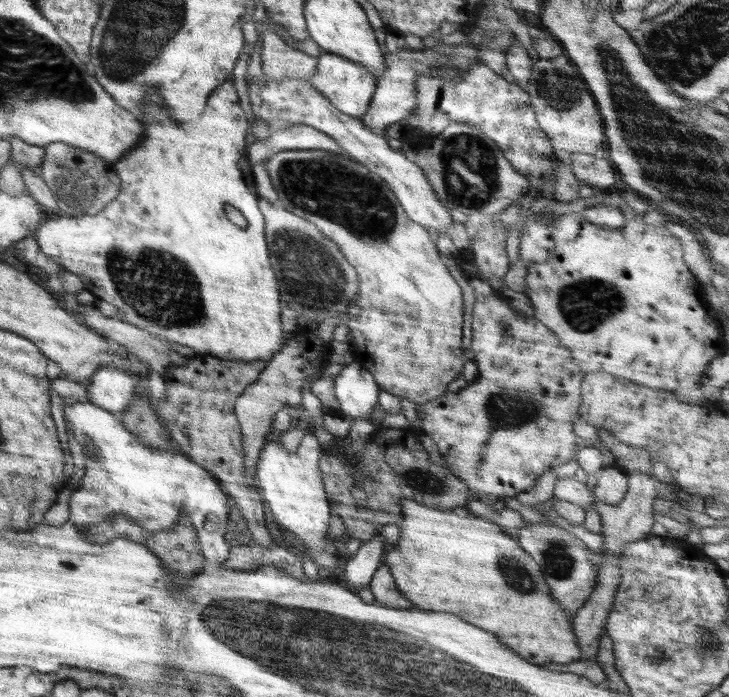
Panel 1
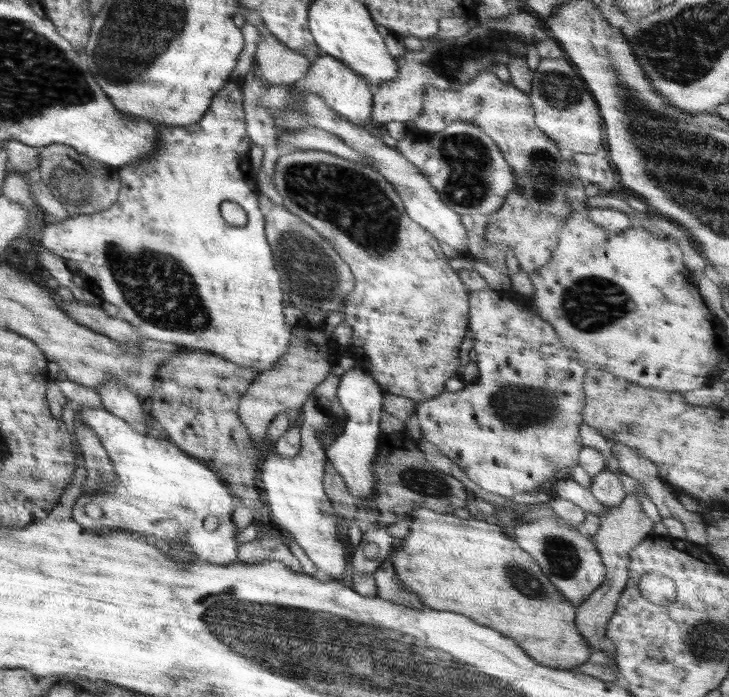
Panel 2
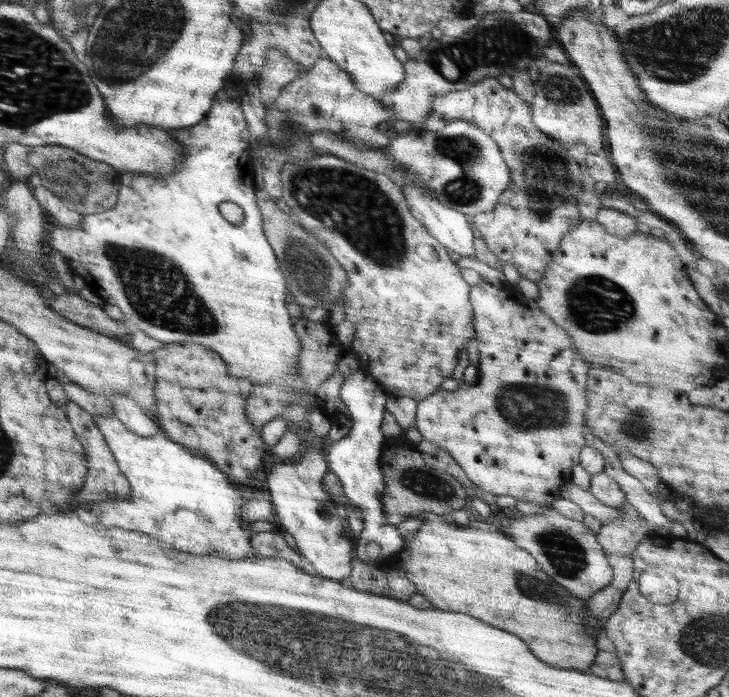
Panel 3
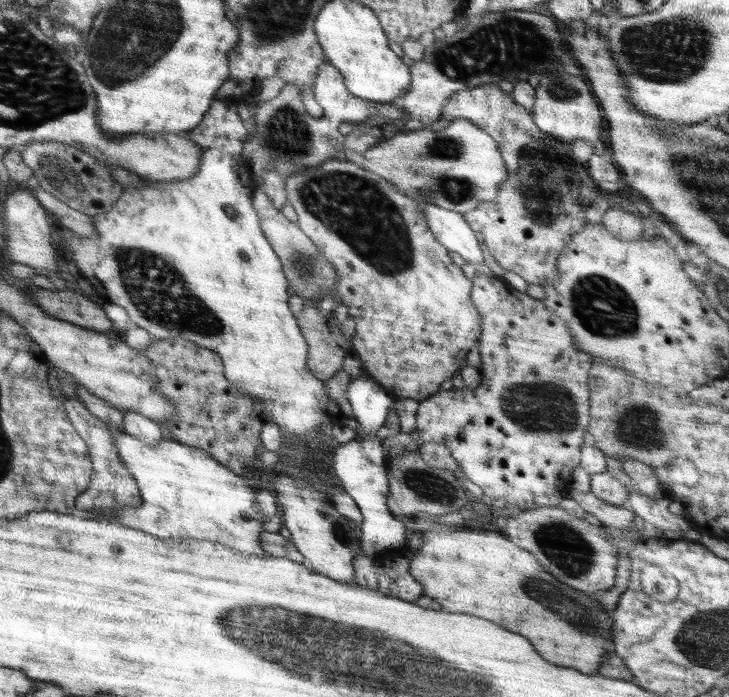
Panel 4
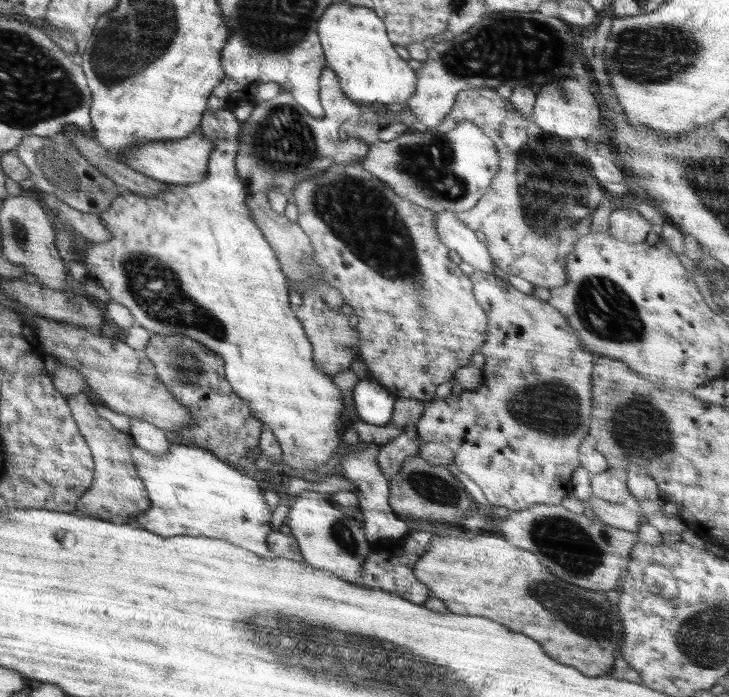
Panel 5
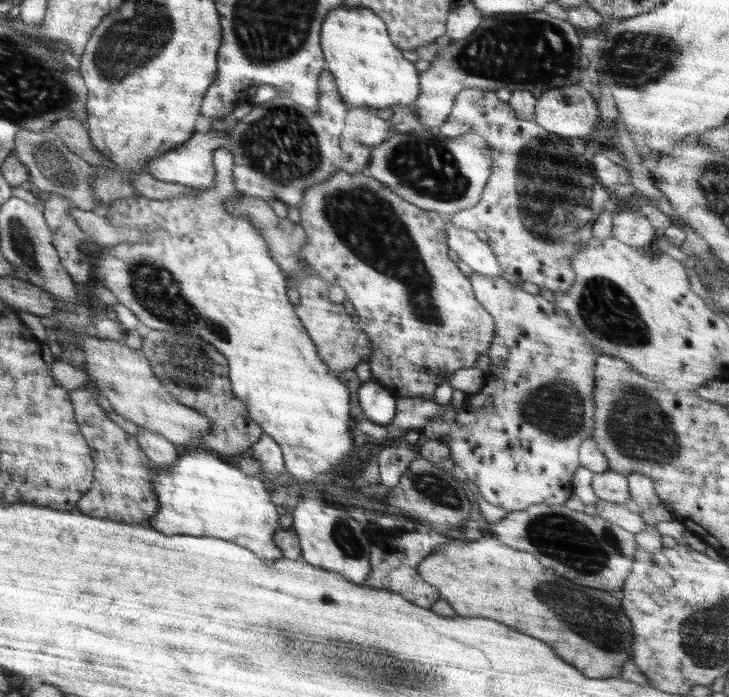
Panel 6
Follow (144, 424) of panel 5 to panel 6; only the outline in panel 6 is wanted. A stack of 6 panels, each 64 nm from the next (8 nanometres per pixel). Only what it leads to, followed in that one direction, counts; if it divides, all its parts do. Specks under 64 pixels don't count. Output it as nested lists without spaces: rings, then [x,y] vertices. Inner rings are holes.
[[[138,427],[135,434],[140,448],[156,467],[169,467],[179,456],[176,448],[165,436]]]

